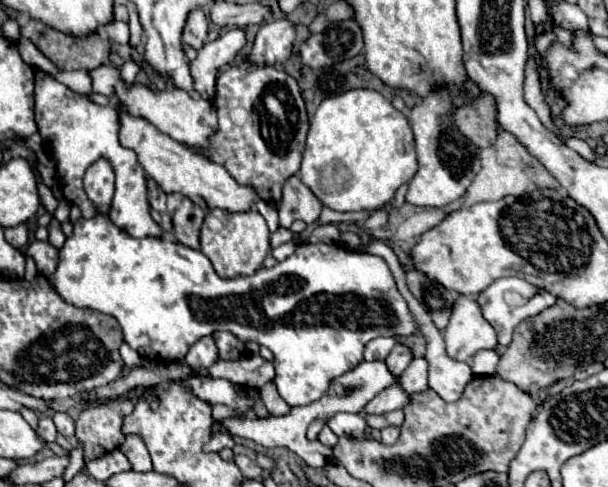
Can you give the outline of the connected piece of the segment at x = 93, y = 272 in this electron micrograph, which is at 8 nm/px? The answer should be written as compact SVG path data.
M97 161L89 167L89 171L85 173L85 179L83 179L83 189L89 193L89 199L93 203L97 203L97 215L93 219L79 219L75 221L73 225L73 237L65 241L65 245L61 247L59 251L59 265L57 265L57 271L49 277L51 285L57 287L57 291L61 293L61 297L65 297L65 301L77 305L77 307L91 307L91 309L97 309L101 313L109 313L113 315L121 329L123 329L123 335L125 335L125 343L129 347L133 347L139 355L147 357L147 359L153 359L153 361L181 361L189 347L195 345L201 337L205 335L211 335L213 331L231 331L237 339L241 341L255 341L259 345L265 345L267 349L273 351L275 355L275 385L277 385L277 391L279 395L291 405L291 407L299 407L299 405L309 405L317 399L321 399L325 395L325 391L329 389L329 383L351 371L353 367L357 367L361 361L363 361L363 347L367 341L375 339L375 337L407 337L407 335L413 335L419 331L419 325L415 323L409 307L407 307L407 301L403 299L403 295L399 293L397 285L395 285L395 279L387 267L387 263L377 257L377 255L369 255L369 253L357 253L357 251L351 251L339 243L305 243L305 245L299 245L295 249L295 253L291 257L287 257L285 261L277 263L275 267L271 269L257 269L253 275L239 275L239 277L233 277L233 279L225 279L225 277L219 277L211 265L211 261L201 253L201 251L195 251L195 249L189 249L181 243L173 243L173 241L165 241L165 239L133 239L129 237L125 231L117 229L111 221L109 221L109 203L103 203L103 189L109 189L109 163L103 163L103 161Z

